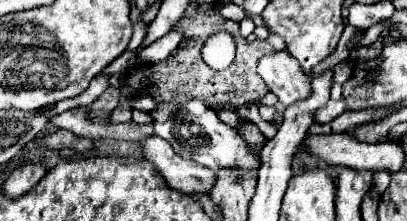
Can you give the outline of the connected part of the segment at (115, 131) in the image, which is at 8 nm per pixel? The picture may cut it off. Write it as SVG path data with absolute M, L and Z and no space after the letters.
M109 86L103 96L99 96L89 106L79 106L73 110L67 110L59 116L51 118L51 124L61 130L71 130L77 136L89 138L89 140L101 140L101 138L115 138L115 140L131 140L131 142L143 142L145 138L153 136L151 124L135 124L123 122L123 124L111 124L109 116L119 104L121 90L115 86Z

